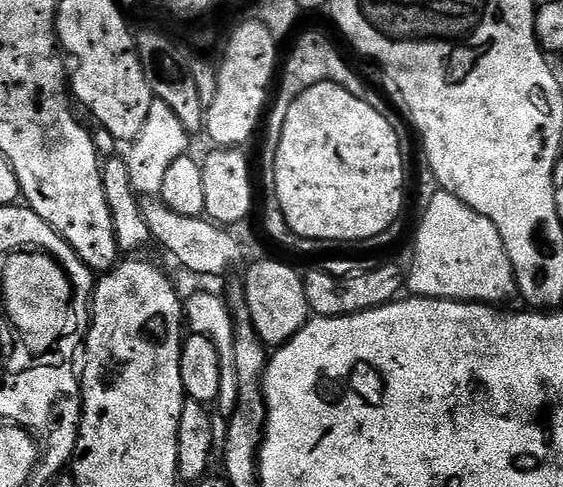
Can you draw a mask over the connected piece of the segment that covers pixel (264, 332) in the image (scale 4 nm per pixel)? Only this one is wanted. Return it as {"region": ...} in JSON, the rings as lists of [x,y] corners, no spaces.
{"region":[[[259,260],[248,270],[245,295],[251,315],[251,327],[267,346],[286,344],[301,331],[312,315],[311,307],[305,298],[301,272],[279,260]]]}

